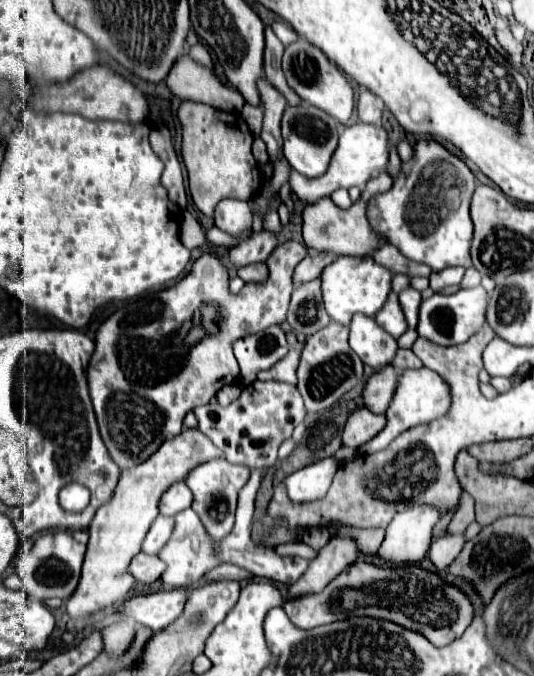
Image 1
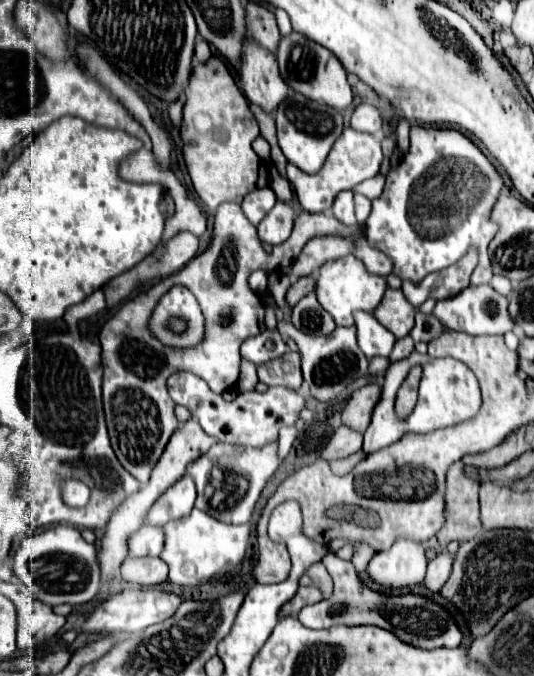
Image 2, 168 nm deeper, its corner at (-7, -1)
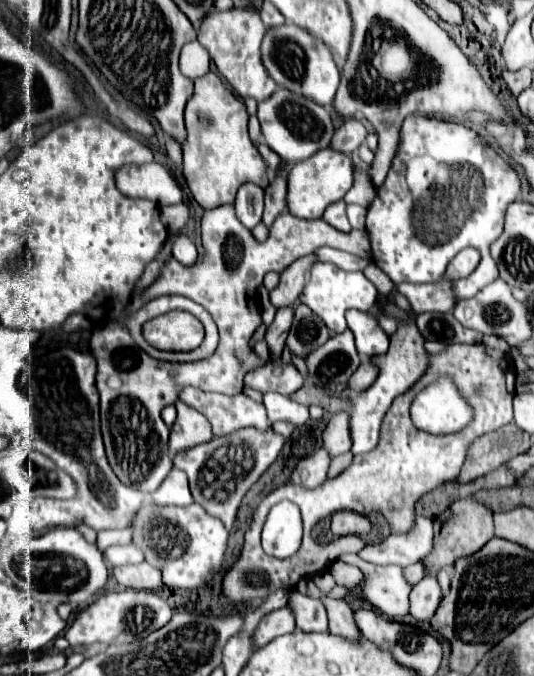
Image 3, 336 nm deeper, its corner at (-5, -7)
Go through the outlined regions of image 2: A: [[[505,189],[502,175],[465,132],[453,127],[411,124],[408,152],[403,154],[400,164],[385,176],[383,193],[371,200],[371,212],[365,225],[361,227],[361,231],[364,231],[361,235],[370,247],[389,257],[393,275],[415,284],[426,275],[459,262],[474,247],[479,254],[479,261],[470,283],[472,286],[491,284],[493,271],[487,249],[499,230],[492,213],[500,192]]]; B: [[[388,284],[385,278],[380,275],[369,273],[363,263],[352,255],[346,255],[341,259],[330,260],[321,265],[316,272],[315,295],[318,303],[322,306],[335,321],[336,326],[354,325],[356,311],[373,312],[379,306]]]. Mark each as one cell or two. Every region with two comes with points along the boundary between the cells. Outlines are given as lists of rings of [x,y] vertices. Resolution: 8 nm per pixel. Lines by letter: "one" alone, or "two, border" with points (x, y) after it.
A: one
B: one

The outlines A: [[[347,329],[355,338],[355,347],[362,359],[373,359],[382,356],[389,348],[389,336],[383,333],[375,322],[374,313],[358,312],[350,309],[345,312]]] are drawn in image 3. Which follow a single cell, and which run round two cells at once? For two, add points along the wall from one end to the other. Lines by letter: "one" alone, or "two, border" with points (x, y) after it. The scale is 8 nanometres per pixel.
A: one

